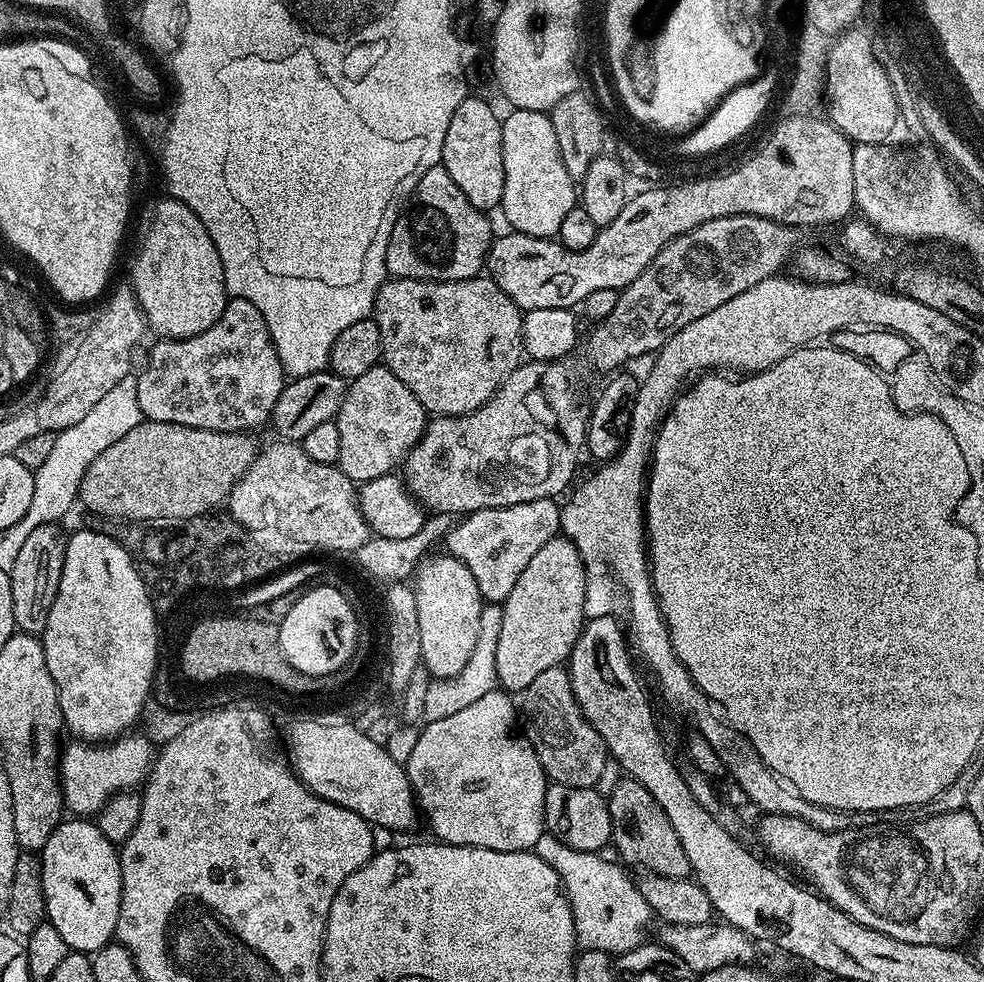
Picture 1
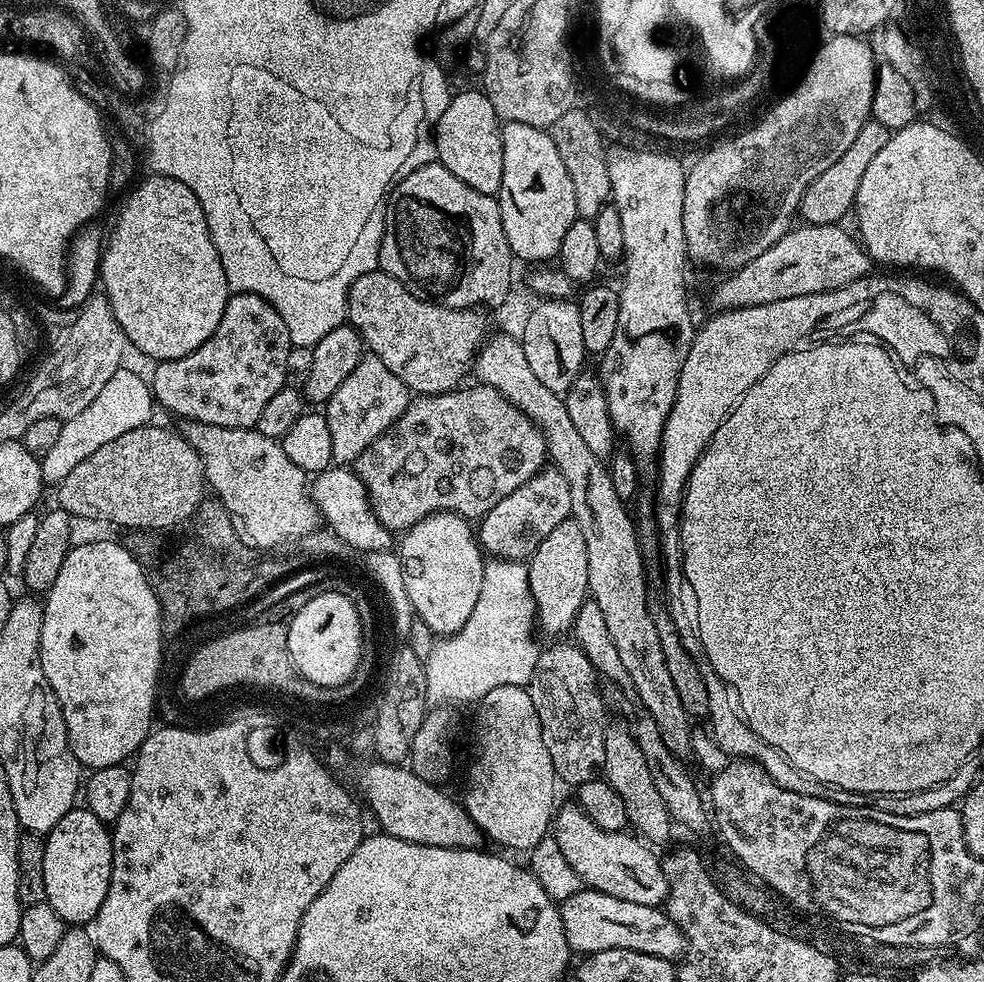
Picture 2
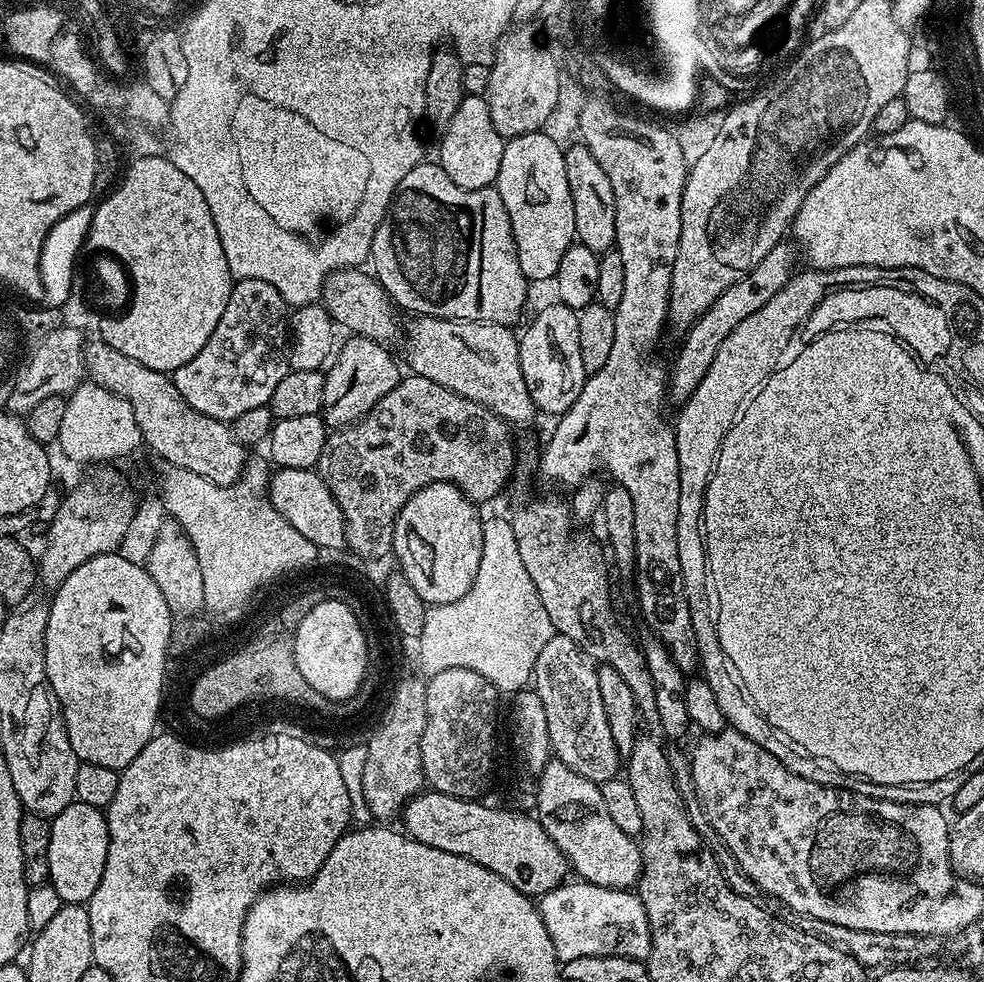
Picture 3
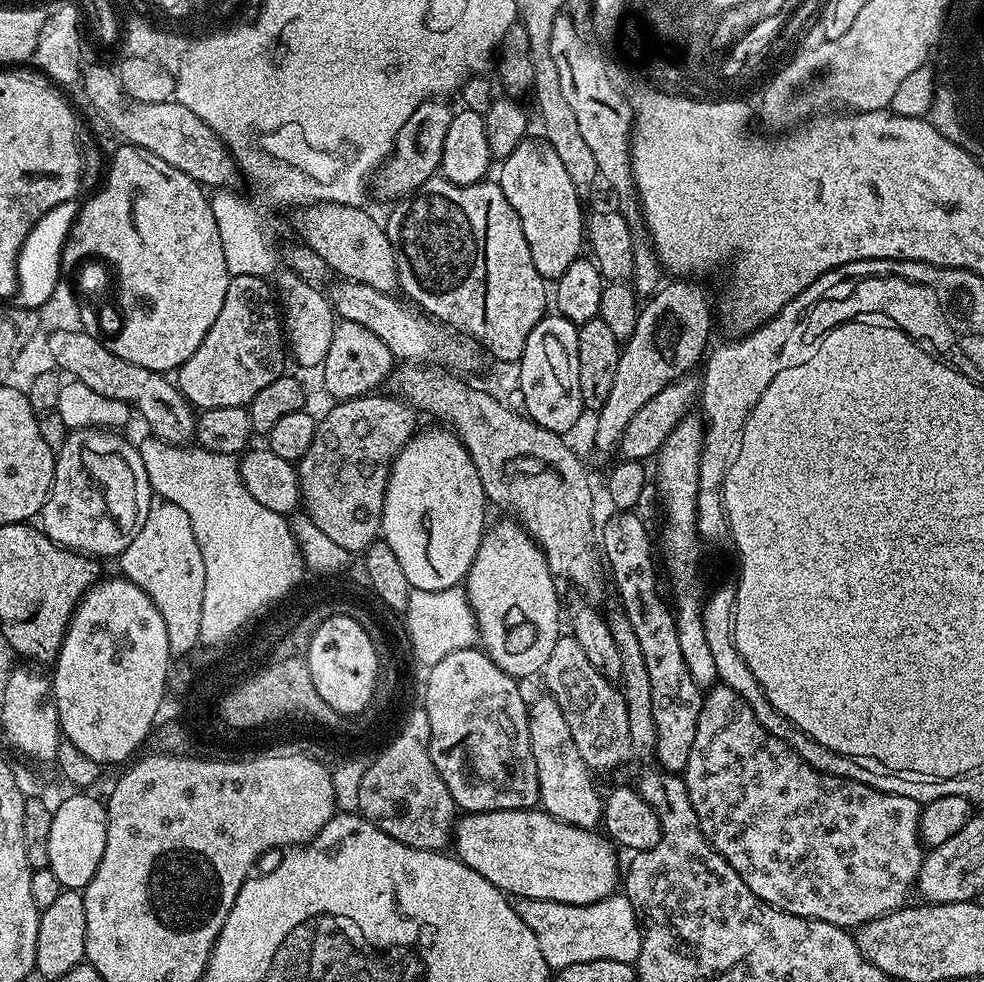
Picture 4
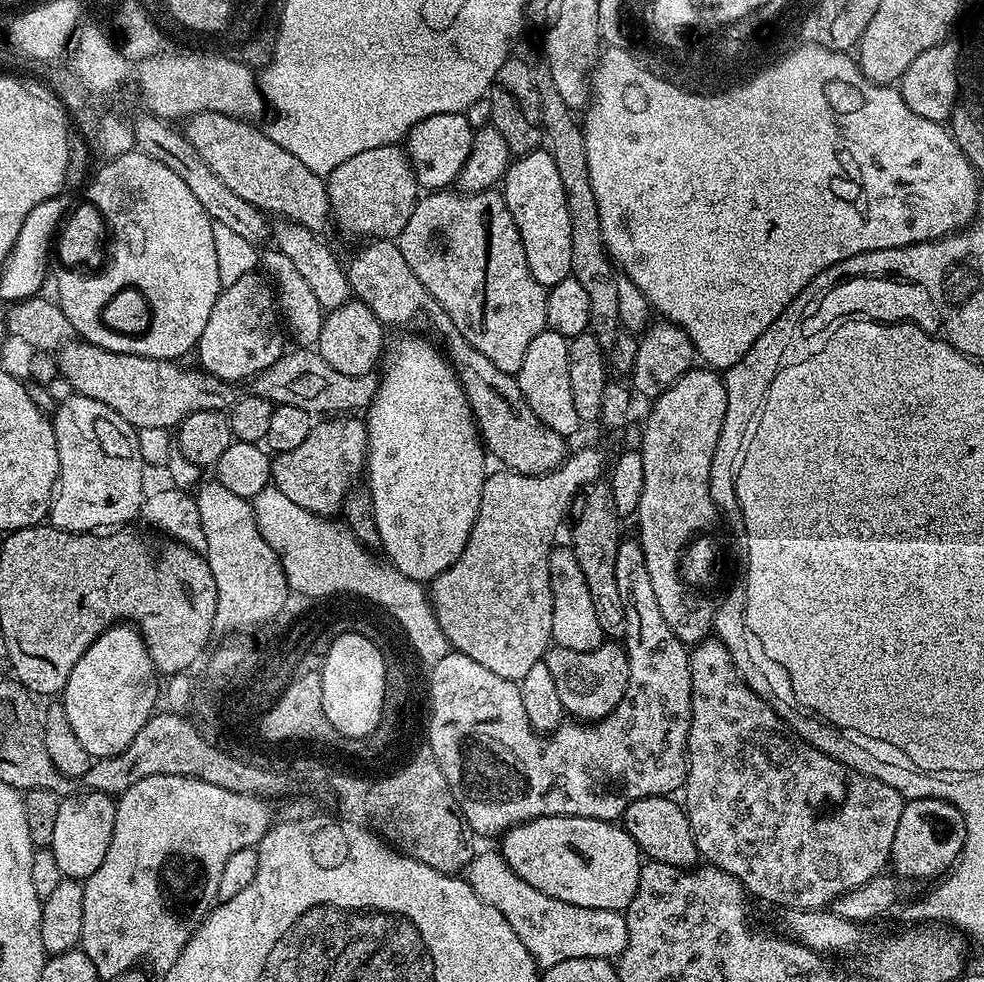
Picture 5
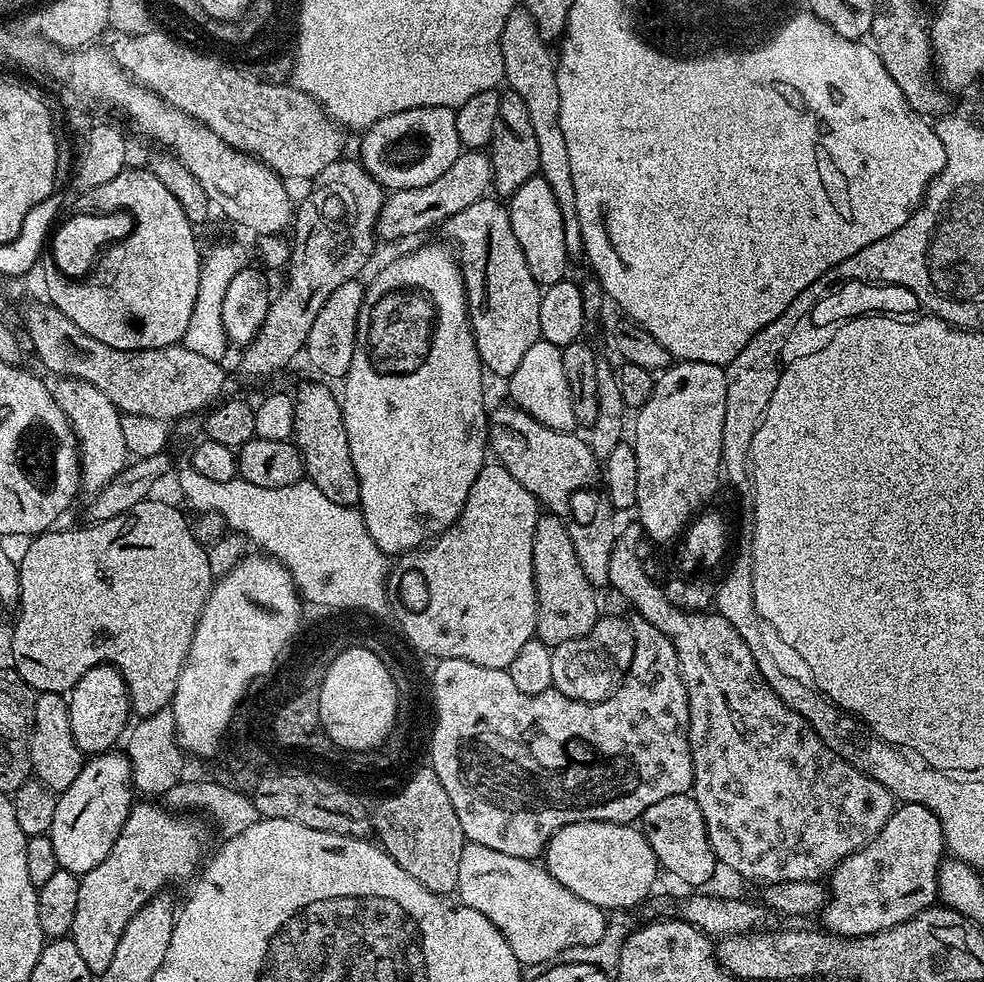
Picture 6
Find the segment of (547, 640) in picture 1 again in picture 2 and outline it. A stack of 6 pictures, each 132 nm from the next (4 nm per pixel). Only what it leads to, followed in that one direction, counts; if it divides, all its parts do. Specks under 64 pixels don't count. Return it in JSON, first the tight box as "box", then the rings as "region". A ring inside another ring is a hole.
{"box":[527,518,588,638],"region":[[[571,518],[558,522],[546,538],[534,550],[527,561],[530,578],[530,594],[536,607],[536,623],[539,631],[552,638],[560,638],[572,627],[578,610],[588,595],[588,571],[586,570],[586,542],[582,538],[582,526]]]}

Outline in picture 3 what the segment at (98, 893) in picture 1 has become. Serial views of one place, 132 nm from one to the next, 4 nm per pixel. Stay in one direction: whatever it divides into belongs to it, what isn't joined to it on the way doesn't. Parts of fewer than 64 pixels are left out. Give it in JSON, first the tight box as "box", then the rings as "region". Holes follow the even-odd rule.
{"box":[48,802,108,905],"region":[[[74,802],[62,810],[62,814],[51,817],[50,823],[50,870],[48,879],[58,890],[58,898],[66,904],[87,905],[89,898],[98,890],[98,882],[102,882],[102,870],[106,870],[106,854],[108,853],[108,818],[101,809]]]}

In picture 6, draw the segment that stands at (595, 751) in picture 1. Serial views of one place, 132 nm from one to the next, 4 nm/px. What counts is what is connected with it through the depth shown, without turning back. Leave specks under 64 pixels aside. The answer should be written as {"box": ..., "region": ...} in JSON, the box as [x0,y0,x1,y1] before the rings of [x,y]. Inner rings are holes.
{"box":[552,615,636,704],"region":[[[601,615],[596,625],[586,634],[582,634],[582,638],[574,638],[552,648],[552,687],[566,694],[566,698],[574,698],[587,704],[605,700],[623,682],[634,658],[635,645],[636,634],[627,619]]]}

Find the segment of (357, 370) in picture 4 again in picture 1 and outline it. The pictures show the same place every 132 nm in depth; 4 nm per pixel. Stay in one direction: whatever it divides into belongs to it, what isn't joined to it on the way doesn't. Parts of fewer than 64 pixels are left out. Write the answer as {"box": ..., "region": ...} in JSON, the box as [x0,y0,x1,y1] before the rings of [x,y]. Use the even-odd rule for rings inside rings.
{"box":[335,366,426,486],"region":[[[375,366],[347,385],[347,392],[342,398],[335,421],[339,435],[338,466],[342,474],[346,474],[346,478],[361,486],[368,480],[395,473],[401,467],[408,451],[422,438],[426,427],[426,413],[422,402],[414,398],[406,382],[399,380],[387,366]]]}

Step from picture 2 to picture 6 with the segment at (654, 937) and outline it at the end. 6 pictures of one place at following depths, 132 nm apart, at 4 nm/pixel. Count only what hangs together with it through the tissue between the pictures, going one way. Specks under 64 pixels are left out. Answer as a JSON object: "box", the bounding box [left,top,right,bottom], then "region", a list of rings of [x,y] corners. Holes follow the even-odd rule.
{"box":[456,843,605,966],"region":[[[465,843],[462,850],[462,862],[458,862],[456,892],[459,903],[478,910],[478,914],[484,914],[486,918],[490,918],[490,922],[494,922],[494,926],[498,926],[506,942],[510,942],[510,950],[514,950],[514,958],[518,958],[521,966],[547,965],[563,957],[560,956],[563,952],[576,947],[588,948],[591,944],[598,943],[604,936],[605,909],[578,898],[578,894],[570,894],[570,890],[566,890],[566,886],[558,883],[549,874],[548,869],[539,863],[514,858],[510,854],[502,854],[502,850],[490,850],[490,846]]]}

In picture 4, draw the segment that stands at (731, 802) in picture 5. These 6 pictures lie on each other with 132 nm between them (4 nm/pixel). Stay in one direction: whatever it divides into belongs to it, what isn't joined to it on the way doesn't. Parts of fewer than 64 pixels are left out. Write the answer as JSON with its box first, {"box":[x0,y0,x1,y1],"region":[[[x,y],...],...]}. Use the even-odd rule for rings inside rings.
{"box":[682,682,926,930],"region":[[[717,682],[703,693],[694,746],[690,746],[690,758],[682,775],[686,790],[690,794],[690,802],[694,806],[694,814],[698,814],[698,826],[710,846],[714,846],[714,850],[718,850],[718,854],[722,854],[722,858],[726,858],[726,862],[734,866],[738,878],[742,878],[742,882],[746,882],[746,886],[750,886],[750,890],[754,890],[754,894],[758,894],[758,898],[762,898],[770,906],[802,918],[830,922],[845,930],[858,930],[866,922],[885,916],[909,903],[908,895],[914,892],[914,885],[926,855],[920,839],[920,801],[889,792],[879,792],[862,782],[819,772],[817,768],[806,763],[782,738],[770,734],[766,726],[758,722],[751,704],[747,704],[738,693],[730,690],[730,686]]]}

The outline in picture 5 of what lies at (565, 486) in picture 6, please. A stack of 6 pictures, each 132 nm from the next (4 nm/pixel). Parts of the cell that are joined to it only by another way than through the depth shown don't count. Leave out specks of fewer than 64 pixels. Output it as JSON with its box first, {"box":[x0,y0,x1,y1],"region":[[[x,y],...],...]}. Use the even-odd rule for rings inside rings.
{"box":[346,240,566,476],"region":[[[369,240],[364,247],[368,248],[358,249],[346,266],[348,281],[351,282],[355,299],[370,306],[370,310],[374,310],[376,317],[385,326],[393,324],[394,327],[400,328],[403,324],[412,324],[416,320],[418,327],[429,328],[433,332],[431,335],[442,345],[442,351],[447,356],[448,363],[452,365],[454,374],[466,394],[472,417],[476,420],[476,426],[480,430],[480,439],[485,449],[491,455],[493,452],[504,463],[501,465],[505,469],[521,472],[527,476],[545,476],[546,473],[559,468],[566,459],[565,437],[550,430],[550,426],[542,423],[534,414],[534,410],[530,410],[520,389],[519,379],[511,372],[498,370],[498,366],[494,366],[494,362],[490,362],[490,358],[486,358],[486,354],[482,354],[482,350],[474,350],[474,346],[470,346],[470,342],[466,342],[466,338],[462,338],[462,334],[458,330],[458,326],[454,326],[450,314],[446,314],[442,305],[424,289],[422,282],[418,282],[418,278],[414,278],[414,270],[410,270],[410,266],[406,266],[406,258],[402,258],[399,243],[391,240]]]}

